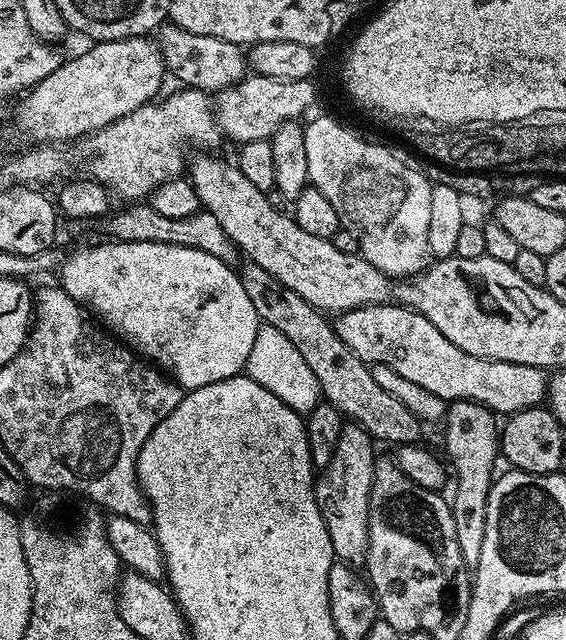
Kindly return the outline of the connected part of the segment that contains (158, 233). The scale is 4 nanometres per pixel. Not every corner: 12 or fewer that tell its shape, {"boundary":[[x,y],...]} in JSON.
{"boundary":[[150,204],[106,219],[120,242],[181,244],[237,258],[225,228],[205,209],[181,220]]}

